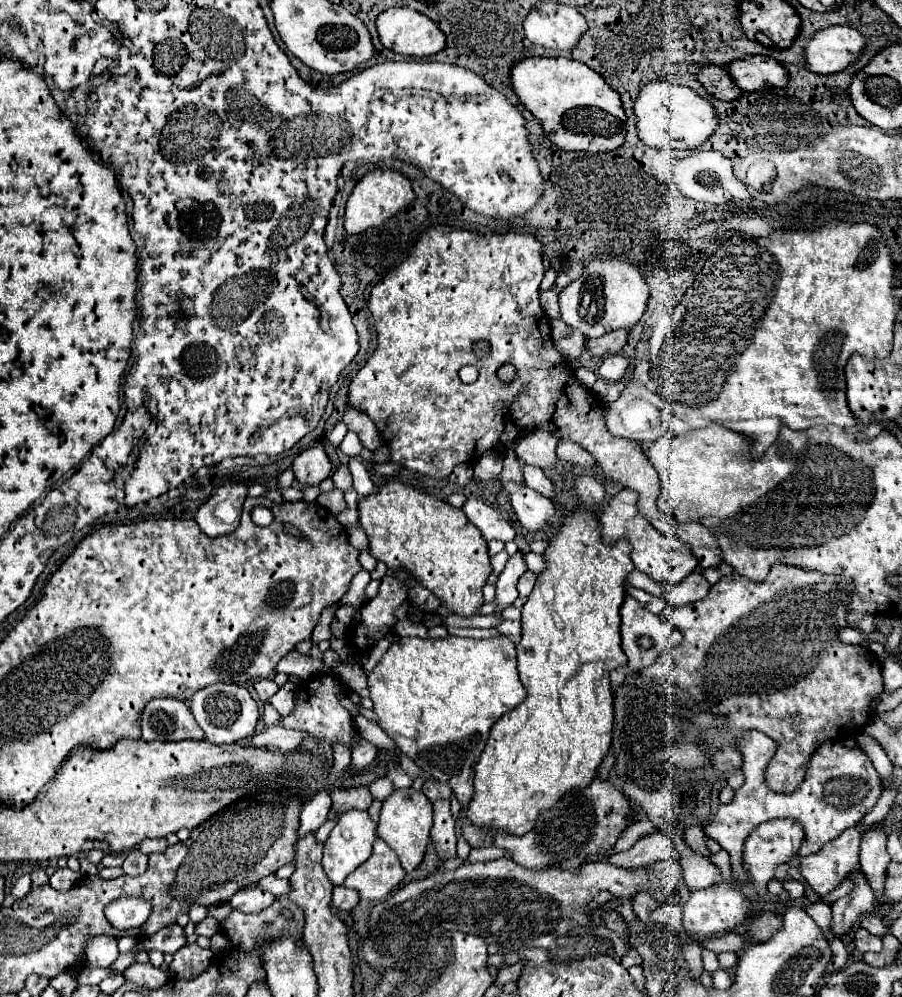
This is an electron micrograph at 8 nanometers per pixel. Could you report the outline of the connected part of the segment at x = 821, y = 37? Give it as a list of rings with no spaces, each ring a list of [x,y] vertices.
[[[829,27],[817,31],[805,49],[807,67],[815,73],[839,73],[857,61],[867,39],[853,27]]]

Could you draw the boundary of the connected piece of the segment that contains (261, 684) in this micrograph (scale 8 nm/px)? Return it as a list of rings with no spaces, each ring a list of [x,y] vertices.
[[[259,679],[259,681],[255,681],[255,691],[257,691],[257,695],[259,695],[259,699],[263,701],[263,703],[269,703],[269,699],[277,693],[277,683],[273,681],[273,679]]]

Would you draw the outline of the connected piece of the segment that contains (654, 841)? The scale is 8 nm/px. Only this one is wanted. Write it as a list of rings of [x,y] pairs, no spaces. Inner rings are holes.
[[[663,833],[645,835],[631,849],[627,849],[623,853],[613,853],[611,857],[607,857],[609,863],[625,867],[625,869],[645,867],[645,865],[651,865],[655,861],[663,861],[663,859],[671,859],[671,861],[679,859],[677,849],[669,841],[669,837]]]

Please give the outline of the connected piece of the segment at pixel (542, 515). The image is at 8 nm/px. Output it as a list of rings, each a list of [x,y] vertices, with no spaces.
[[[505,483],[503,489],[509,493],[509,501],[517,513],[517,521],[527,531],[537,533],[549,525],[549,519],[555,515],[555,507],[547,497],[539,495],[527,485],[517,483]]]

